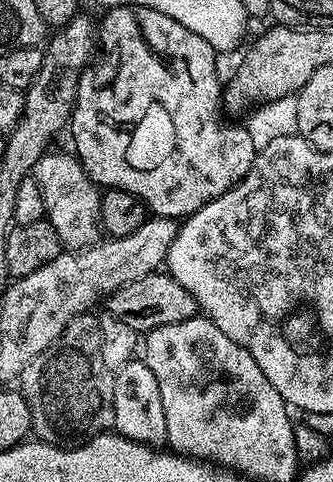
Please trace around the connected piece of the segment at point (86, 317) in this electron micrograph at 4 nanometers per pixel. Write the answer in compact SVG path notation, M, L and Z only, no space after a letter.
M87 312L73 318L64 332L50 345L44 348L22 369L20 389L24 400L28 400L30 409L30 429L33 437L49 446L73 448L83 442L89 442L98 434L105 434L114 425L114 374L104 364L104 355L100 352L100 324L93 313Z

